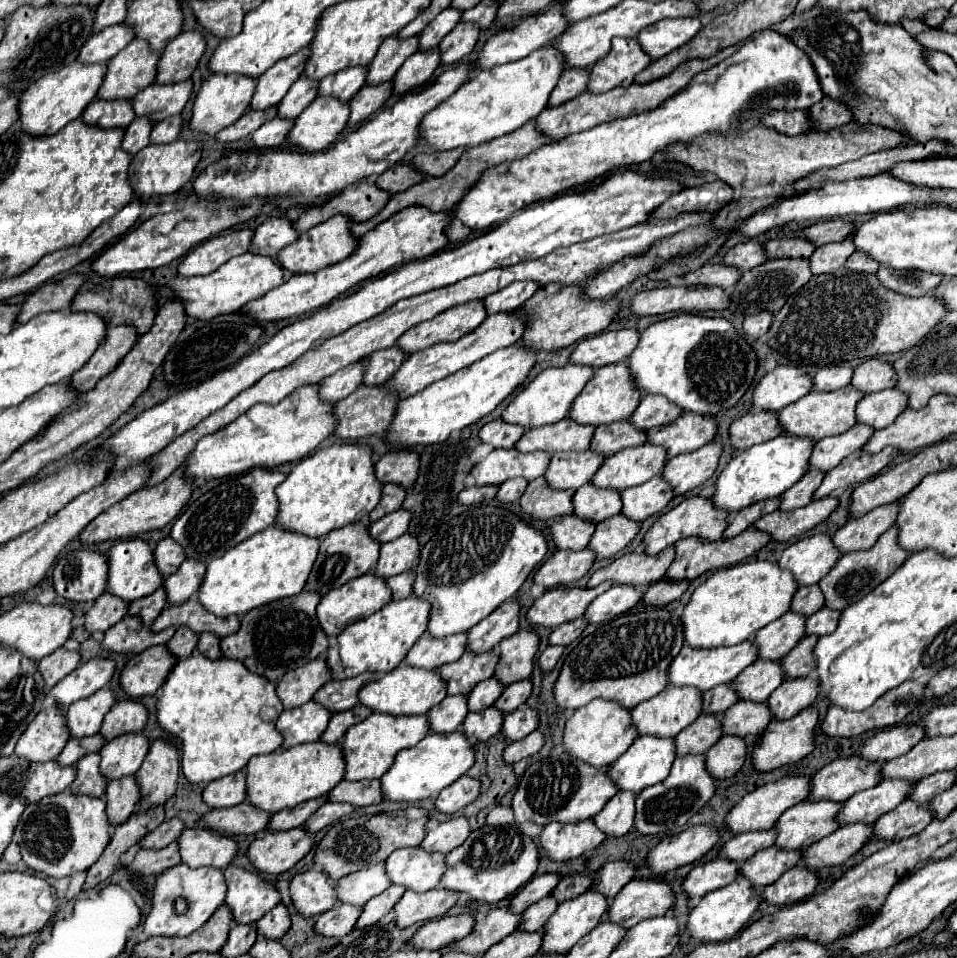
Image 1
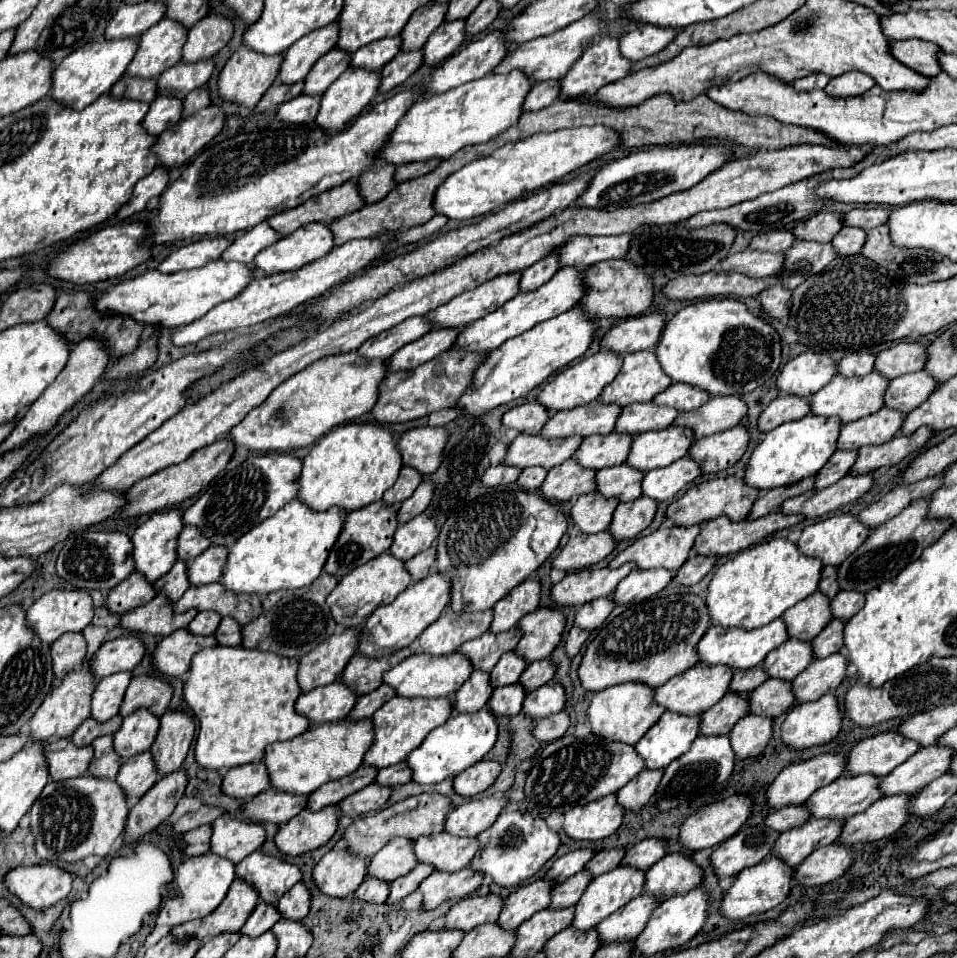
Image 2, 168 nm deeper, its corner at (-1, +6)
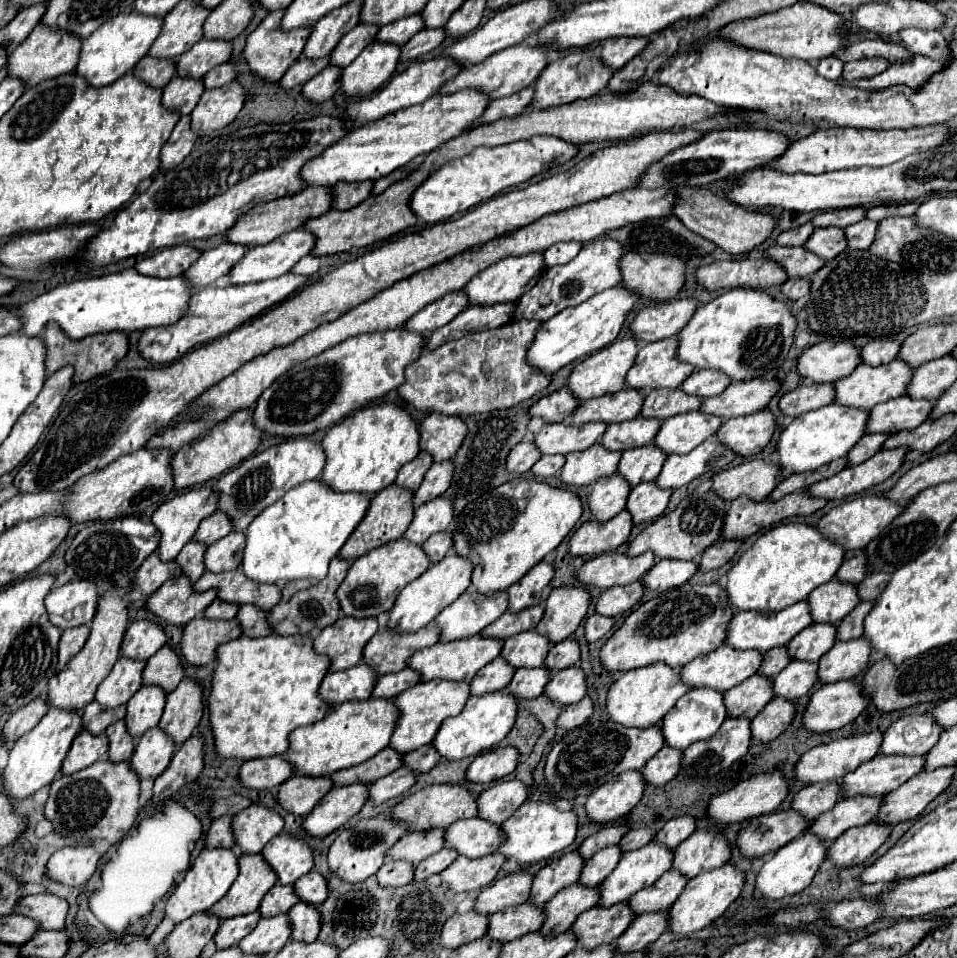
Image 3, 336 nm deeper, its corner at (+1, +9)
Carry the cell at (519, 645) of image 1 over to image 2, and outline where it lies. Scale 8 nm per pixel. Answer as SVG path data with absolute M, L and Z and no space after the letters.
M538 606L534 612L520 620L520 630L524 632L516 650L528 662L548 658L560 644L566 626L566 614L556 608Z

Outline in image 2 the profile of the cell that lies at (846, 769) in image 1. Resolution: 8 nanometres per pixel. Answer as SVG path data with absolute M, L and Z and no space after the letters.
M882 732L878 736L858 742L850 750L848 772L850 774L874 774L888 776L896 766L908 760L920 744L904 738L900 732Z

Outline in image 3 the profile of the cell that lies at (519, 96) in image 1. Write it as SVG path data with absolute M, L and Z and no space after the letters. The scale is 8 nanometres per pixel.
M456 91L456 95L434 95L420 105L388 113L356 131L348 133L338 143L330 145L322 155L312 159L302 169L302 179L306 187L332 187L340 181L376 181L392 173L398 167L404 167L418 155L430 155L434 149L456 139L458 135L470 131L478 119L484 115L488 101L480 91Z

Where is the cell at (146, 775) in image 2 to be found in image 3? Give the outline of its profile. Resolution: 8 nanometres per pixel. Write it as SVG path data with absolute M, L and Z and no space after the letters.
M154 727L138 739L136 749L128 759L128 763L140 779L156 779L168 767L174 749L176 747L168 739L168 735L164 735L158 727Z

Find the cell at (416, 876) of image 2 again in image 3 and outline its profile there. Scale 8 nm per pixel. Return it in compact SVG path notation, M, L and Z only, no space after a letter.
M442 849L440 853L434 853L434 855L426 857L422 863L416 865L416 869L414 869L414 881L424 881L428 875L444 871L456 857L458 857L458 853L450 851L450 849Z

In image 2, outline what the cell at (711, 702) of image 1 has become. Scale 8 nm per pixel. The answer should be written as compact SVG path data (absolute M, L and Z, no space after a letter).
M762 666L750 668L750 670L738 670L732 678L730 690L732 692L752 692L756 690L760 684L764 684L768 680L768 674L762 670Z

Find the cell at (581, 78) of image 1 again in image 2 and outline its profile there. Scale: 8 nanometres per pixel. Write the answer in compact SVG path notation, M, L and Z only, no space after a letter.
M540 82L538 86L532 86L526 94L526 100L522 104L522 110L538 110L550 106L554 100L558 100L558 82Z

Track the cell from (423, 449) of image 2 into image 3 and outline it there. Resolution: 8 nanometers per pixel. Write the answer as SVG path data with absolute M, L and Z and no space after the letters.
M430 413L418 425L418 433L420 433L420 449L428 451L434 463L440 463L454 457L466 435L466 425L460 417Z

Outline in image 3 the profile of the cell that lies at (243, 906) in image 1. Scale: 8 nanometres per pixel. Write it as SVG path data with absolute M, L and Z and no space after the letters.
M276 835L262 851L264 861L278 875L280 885L292 885L312 869L312 849L290 835Z

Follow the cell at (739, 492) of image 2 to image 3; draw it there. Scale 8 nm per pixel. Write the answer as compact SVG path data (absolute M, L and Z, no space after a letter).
M756 459L716 473L712 477L710 491L724 497L724 501L732 501L736 497L760 501L766 499L780 481L782 471L776 463L764 463Z

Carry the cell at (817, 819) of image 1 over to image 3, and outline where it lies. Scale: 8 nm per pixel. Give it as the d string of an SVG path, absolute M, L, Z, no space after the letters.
M876 755L874 761L862 763L858 769L844 775L844 779L840 781L840 795L842 797L888 795L890 791L898 789L904 781L920 773L922 765L924 765L924 757Z

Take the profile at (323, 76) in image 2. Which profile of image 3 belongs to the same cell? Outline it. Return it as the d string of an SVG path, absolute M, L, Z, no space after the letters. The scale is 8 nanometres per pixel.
M356 25L350 33L346 33L338 47L330 53L330 65L334 67L348 67L348 63L352 63L366 45L370 45L374 41L374 35L378 33L378 27L372 25Z

